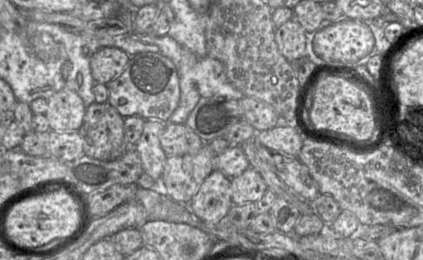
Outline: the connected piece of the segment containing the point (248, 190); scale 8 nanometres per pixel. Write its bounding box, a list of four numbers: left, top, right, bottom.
[231,167,268,205]

